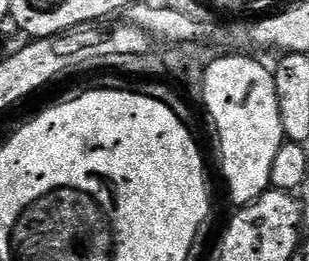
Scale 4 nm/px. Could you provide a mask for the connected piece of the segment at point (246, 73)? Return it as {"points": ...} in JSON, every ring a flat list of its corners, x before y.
{"points":[[230,54,222,56,211,64,205,65,202,73,202,90,200,99,206,103,206,112,218,131,218,148,222,151,222,176,226,179,226,188,230,191,230,200,234,206,245,206,258,200,271,187,272,162,276,150,284,143,282,123,280,122,280,102,276,98,274,73,265,68,250,54]]}

